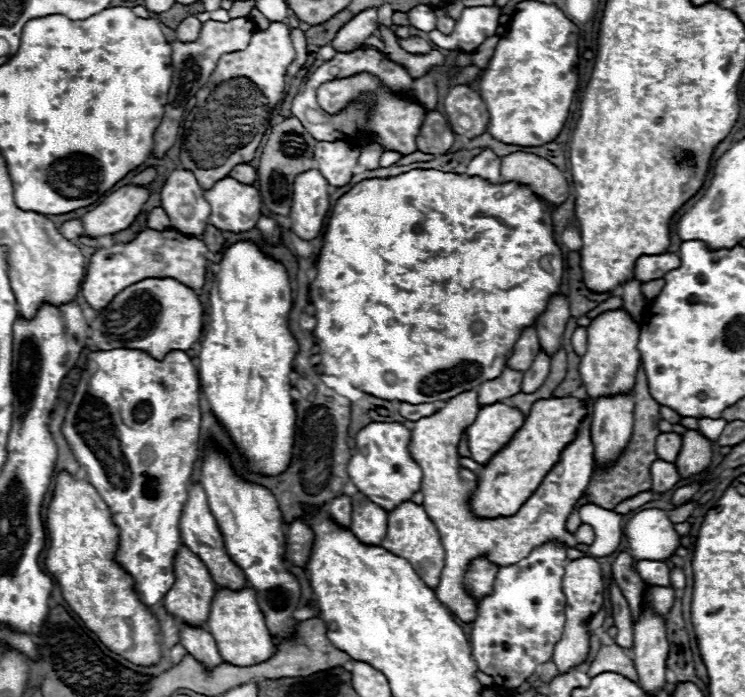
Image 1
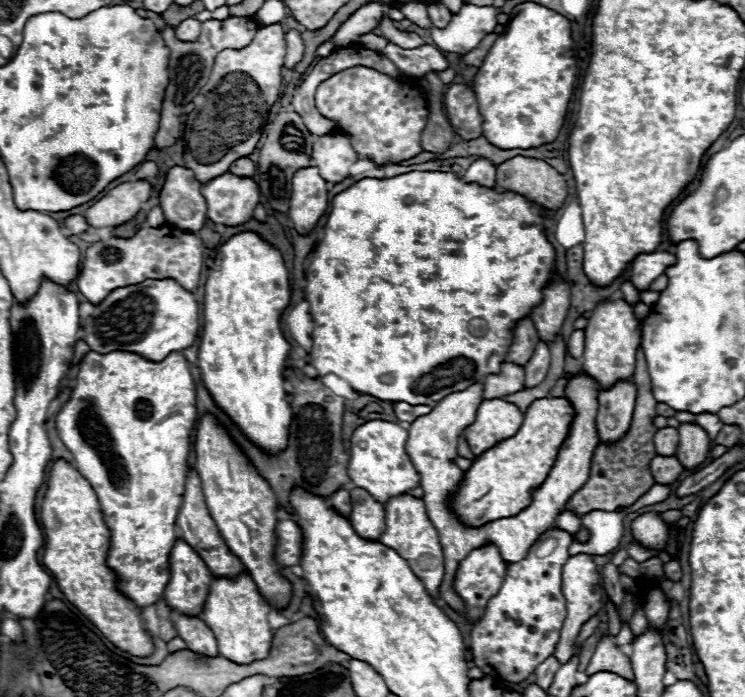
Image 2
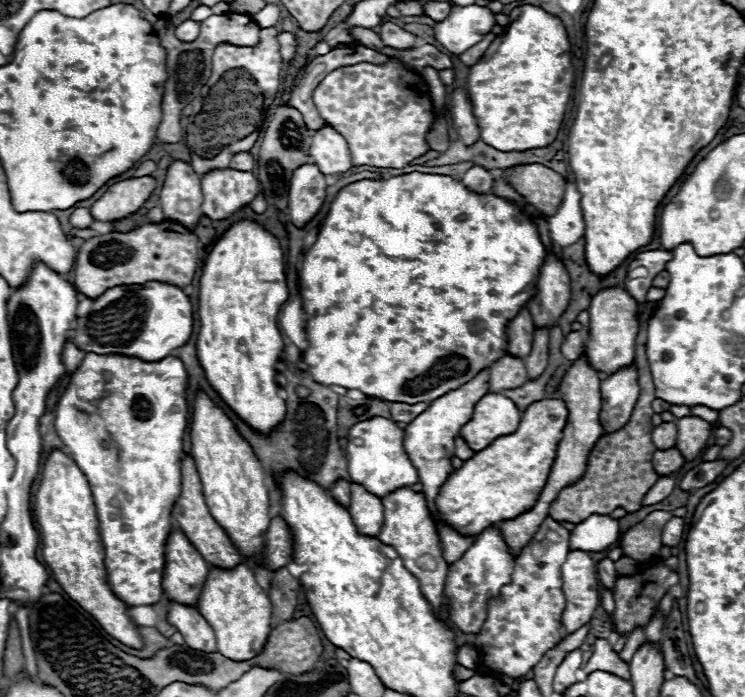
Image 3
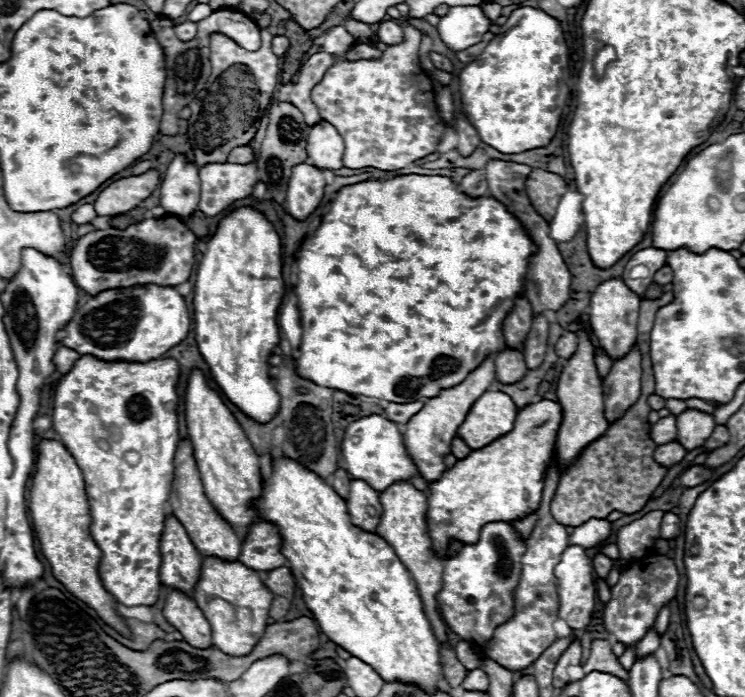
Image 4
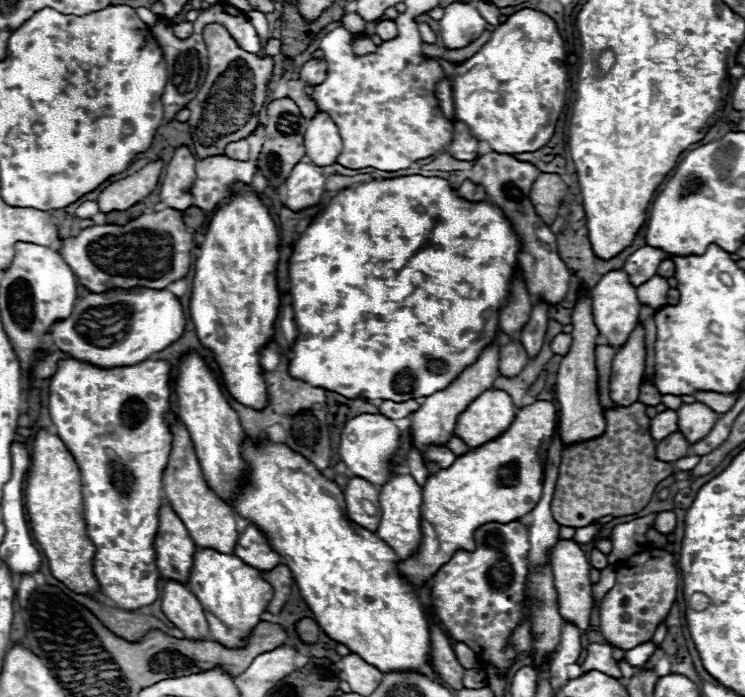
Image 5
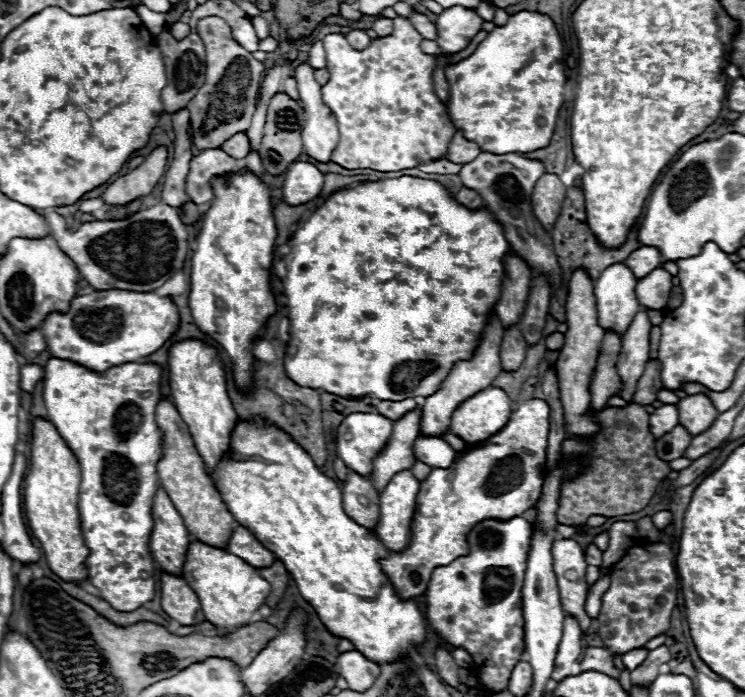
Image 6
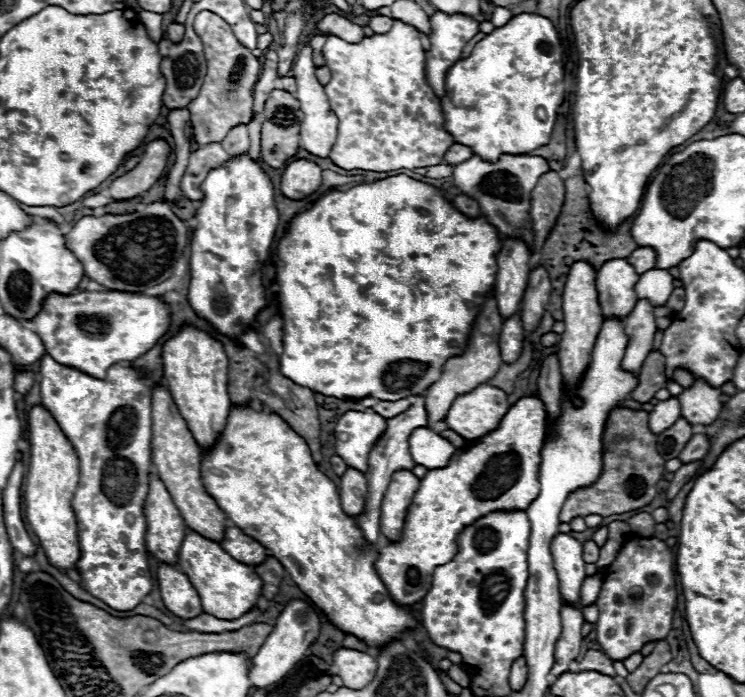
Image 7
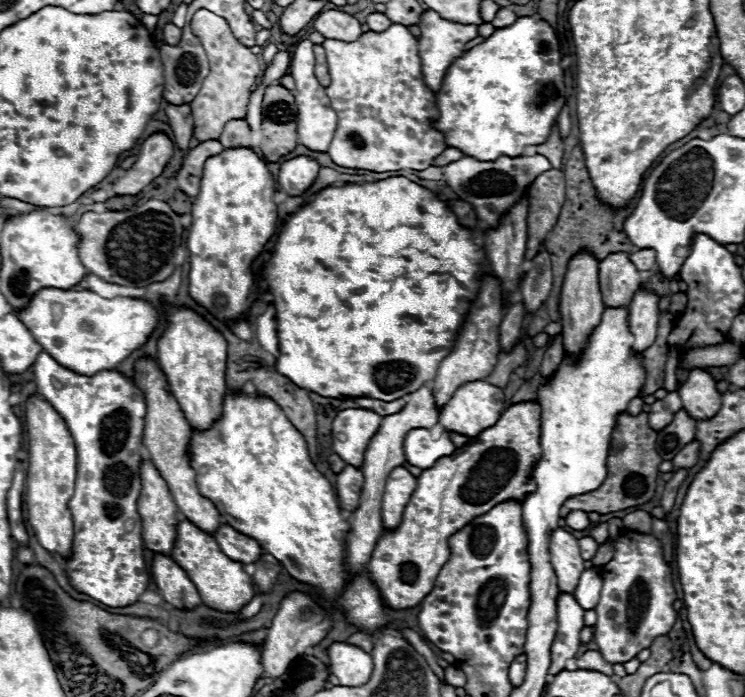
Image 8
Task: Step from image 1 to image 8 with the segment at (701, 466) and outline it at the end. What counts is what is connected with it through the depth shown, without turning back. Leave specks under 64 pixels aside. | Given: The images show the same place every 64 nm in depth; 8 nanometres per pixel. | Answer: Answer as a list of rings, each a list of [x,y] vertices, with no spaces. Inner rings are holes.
[[[694,368],[690,370],[688,380],[680,386],[682,408],[694,420],[708,420],[716,416],[722,406],[722,394],[716,388],[716,382],[710,374]]]

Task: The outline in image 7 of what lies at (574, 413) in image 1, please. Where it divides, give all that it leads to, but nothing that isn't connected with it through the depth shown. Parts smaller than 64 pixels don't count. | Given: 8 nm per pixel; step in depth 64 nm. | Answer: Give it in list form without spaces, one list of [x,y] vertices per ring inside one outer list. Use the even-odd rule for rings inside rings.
[[[522,398],[518,400],[508,414],[502,418],[500,426],[492,430],[490,434],[478,438],[466,452],[462,452],[448,462],[446,468],[434,468],[428,470],[428,474],[420,480],[420,488],[408,508],[406,524],[402,540],[396,544],[388,544],[380,548],[380,558],[376,560],[378,576],[384,580],[390,596],[398,604],[414,604],[424,598],[424,594],[430,588],[432,574],[436,566],[448,564],[458,554],[458,534],[476,522],[478,518],[490,514],[490,512],[510,512],[510,510],[526,510],[532,500],[540,492],[538,482],[538,470],[542,460],[542,446],[546,438],[546,406],[538,398]]]

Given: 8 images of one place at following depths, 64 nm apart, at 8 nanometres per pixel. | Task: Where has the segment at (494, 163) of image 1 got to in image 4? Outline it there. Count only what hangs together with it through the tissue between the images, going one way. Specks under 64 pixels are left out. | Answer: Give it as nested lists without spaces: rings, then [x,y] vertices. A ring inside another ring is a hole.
[[[472,170],[470,174],[466,174],[460,182],[460,188],[468,194],[468,196],[486,196],[488,194],[488,184],[486,184],[486,178],[484,174],[480,174],[478,170]]]

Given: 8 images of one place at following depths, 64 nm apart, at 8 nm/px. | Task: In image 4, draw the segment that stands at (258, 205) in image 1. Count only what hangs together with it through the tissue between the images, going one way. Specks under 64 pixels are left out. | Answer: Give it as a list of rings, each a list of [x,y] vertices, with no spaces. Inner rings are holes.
[[[256,157],[255,160],[240,166],[240,164],[206,164],[204,168],[200,168],[200,212],[204,212],[206,216],[218,216],[224,210],[232,208],[238,200],[244,200],[248,196],[252,196],[254,184],[258,182],[256,176]]]

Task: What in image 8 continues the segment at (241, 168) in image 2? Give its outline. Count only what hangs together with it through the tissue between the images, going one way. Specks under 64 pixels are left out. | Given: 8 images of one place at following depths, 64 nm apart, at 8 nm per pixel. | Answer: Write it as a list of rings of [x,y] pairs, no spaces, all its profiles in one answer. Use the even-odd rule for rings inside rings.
[[[230,120],[224,128],[224,136],[220,136],[222,146],[228,148],[250,148],[252,146],[252,132],[246,120]]]

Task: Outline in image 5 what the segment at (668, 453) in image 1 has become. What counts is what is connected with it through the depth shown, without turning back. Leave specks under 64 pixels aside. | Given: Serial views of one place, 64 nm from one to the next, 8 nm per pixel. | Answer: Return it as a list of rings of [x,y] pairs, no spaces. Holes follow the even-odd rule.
[[[666,410],[660,412],[652,422],[650,422],[650,436],[660,442],[664,438],[668,438],[670,434],[674,434],[678,430],[678,416],[674,410]]]

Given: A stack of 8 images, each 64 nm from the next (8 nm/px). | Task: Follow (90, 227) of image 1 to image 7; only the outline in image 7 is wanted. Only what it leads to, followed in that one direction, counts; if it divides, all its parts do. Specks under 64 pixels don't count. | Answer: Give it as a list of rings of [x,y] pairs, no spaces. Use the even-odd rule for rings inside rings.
[[[166,140],[150,142],[146,146],[146,152],[142,154],[140,164],[110,184],[110,188],[108,188],[110,198],[112,200],[130,200],[130,198],[136,198],[142,192],[150,190],[154,186],[154,182],[160,180],[160,176],[164,174],[168,154],[170,154],[170,146]]]

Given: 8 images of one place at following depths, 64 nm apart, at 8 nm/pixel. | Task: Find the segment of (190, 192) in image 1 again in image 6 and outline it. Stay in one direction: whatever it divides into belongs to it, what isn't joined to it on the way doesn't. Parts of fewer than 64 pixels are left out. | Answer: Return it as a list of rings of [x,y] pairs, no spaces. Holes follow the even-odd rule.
[[[186,108],[172,114],[172,124],[174,124],[174,132],[176,132],[174,158],[168,166],[168,172],[166,172],[164,184],[162,184],[162,202],[172,208],[180,208],[186,202],[190,202],[190,198],[186,194],[186,178],[188,178],[190,160],[194,154],[192,154],[192,142],[186,134],[188,122],[190,122],[190,112]]]

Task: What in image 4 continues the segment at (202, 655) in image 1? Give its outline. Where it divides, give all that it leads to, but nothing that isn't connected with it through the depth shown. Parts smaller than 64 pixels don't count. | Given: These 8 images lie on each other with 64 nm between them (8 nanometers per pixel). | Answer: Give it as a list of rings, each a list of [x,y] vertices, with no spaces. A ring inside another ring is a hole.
[[[172,590],[164,606],[164,616],[188,644],[194,648],[212,648],[212,628],[192,598]]]

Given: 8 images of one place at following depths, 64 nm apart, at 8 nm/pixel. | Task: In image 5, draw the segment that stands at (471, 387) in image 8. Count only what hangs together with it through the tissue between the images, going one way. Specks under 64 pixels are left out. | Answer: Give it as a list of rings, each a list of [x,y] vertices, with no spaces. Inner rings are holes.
[[[486,390],[460,414],[454,436],[462,438],[470,448],[478,448],[506,432],[514,416],[516,408],[506,392]]]

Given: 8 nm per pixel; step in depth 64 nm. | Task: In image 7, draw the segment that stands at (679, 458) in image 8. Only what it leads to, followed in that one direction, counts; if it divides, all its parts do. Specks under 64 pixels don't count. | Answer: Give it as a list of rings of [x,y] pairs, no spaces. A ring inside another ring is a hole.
[[[694,434],[692,440],[684,446],[684,452],[680,452],[678,458],[680,458],[684,464],[688,464],[688,462],[692,462],[692,460],[704,458],[704,456],[708,454],[708,450],[710,450],[710,438],[708,438],[706,434]]]

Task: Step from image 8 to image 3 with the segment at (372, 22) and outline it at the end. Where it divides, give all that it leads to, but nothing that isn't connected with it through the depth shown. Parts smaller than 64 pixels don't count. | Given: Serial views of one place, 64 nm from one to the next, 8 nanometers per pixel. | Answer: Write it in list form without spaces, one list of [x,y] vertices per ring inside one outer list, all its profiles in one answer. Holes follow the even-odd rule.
[[[384,22],[384,24],[380,26],[380,30],[382,30],[380,36],[382,36],[384,44],[386,44],[386,46],[392,46],[392,48],[412,48],[412,46],[416,46],[416,44],[420,42],[418,36],[412,36],[410,32],[398,28],[398,26],[392,24],[392,22]]]

